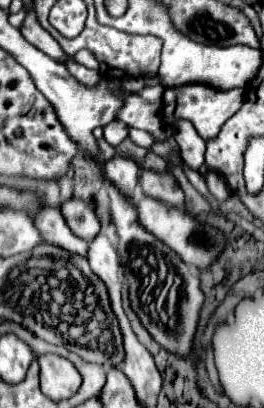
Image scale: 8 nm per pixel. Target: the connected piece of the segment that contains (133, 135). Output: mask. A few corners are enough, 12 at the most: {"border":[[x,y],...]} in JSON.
{"border":[[130,128],[130,140],[142,148],[152,148],[154,140],[142,130]]}

